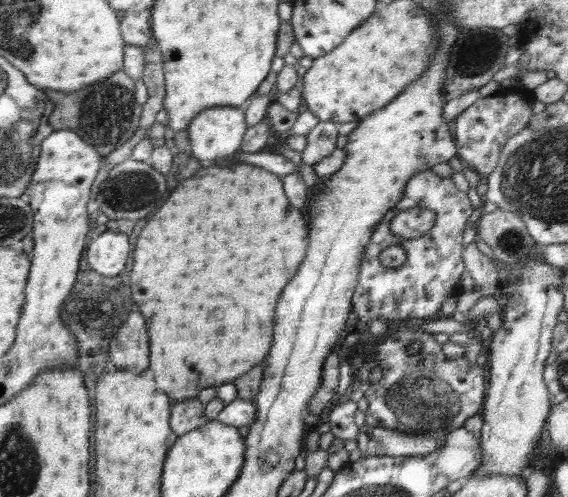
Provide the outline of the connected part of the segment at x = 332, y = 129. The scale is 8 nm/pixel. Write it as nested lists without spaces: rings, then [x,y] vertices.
[[[319,121],[306,135],[307,142],[301,151],[302,164],[314,166],[336,149],[340,125],[333,121]]]

